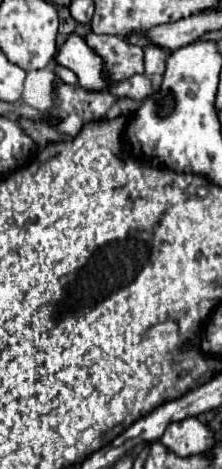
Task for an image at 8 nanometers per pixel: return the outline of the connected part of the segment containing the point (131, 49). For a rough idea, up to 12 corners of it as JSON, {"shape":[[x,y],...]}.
{"shape":[[87,33],[113,81],[145,73],[143,49],[115,35]]}

